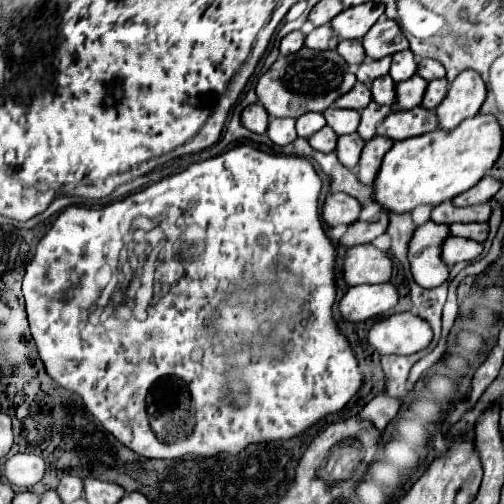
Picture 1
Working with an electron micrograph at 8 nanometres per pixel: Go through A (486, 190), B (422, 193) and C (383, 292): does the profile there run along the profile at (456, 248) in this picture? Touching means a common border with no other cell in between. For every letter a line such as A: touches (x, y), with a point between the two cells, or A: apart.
A: apart
B: apart
C: apart

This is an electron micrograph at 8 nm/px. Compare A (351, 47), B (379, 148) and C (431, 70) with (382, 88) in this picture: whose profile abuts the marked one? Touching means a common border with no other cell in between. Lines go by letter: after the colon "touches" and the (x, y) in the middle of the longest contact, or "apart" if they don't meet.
A: apart
B: apart
C: apart

